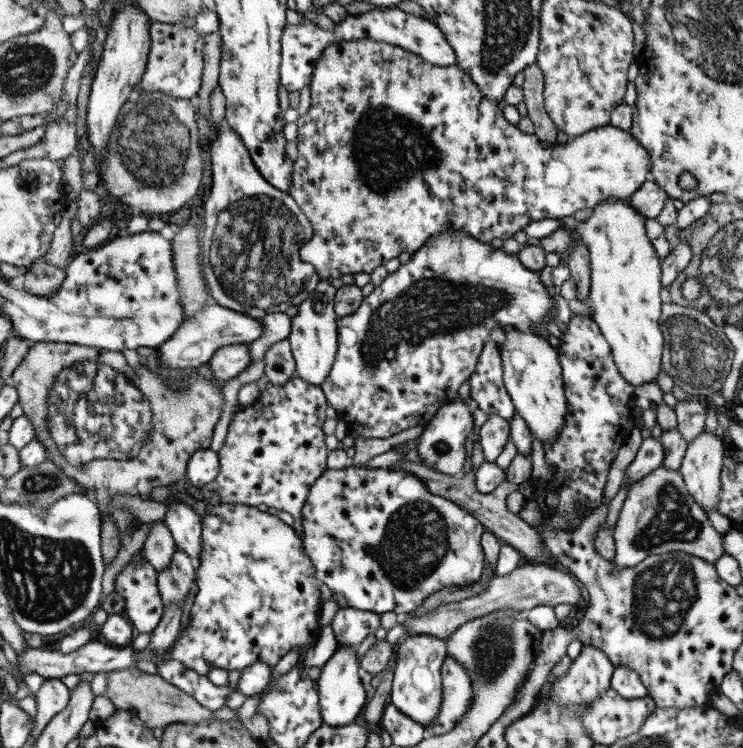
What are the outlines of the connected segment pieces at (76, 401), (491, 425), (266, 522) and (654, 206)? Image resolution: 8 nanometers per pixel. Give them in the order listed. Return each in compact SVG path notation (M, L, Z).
M36 342L33 343L28 349L24 360L16 367L16 370L12 373L12 383L18 391L19 403L24 409L24 417L32 424L35 433L35 440L39 441L45 452L47 453L47 460L53 462L55 466L58 466L60 470L65 473L67 478L75 481L77 486L80 486L84 491L90 492L90 496L97 504L101 514L108 514L114 518L119 534L119 542L124 545L127 541L131 540L132 534L134 534L141 526L140 519L130 513L130 509L126 507L118 507L114 505L112 498L118 494L130 494L130 496L138 496L140 500L151 500L150 492L154 488L169 487L172 484L176 484L179 480L186 478L187 462L194 455L194 452L198 450L211 449L211 440L214 435L214 428L218 423L219 417L222 416L223 405L227 402L222 393L222 381L218 379L208 379L204 374L197 372L188 372L190 377L186 379L186 384L182 387L172 387L170 380L156 374L156 372L150 372L150 368L142 366L140 363L136 368L130 367L126 358L120 351L109 351L106 349L98 349L97 347L89 347L82 345L71 345L62 342Z
M490 415L488 421L479 431L480 444L484 451L484 459L495 462L503 454L506 444L511 440L511 426L500 416Z
M220 503L212 507L210 512L201 521L202 530L202 553L199 555L200 564L196 571L196 586L198 592L194 598L194 603L190 611L189 624L181 635L176 638L172 650L164 656L164 660L170 660L171 663L184 664L188 669L198 672L200 676L208 674L214 668L224 668L226 670L239 670L243 672L246 667L258 662L264 661L270 668L274 668L276 663L280 661L286 653L292 649L300 649L300 654L310 652L316 642L316 635L320 631L320 609L322 608L322 596L320 588L318 588L318 578L316 578L316 570L310 558L303 550L302 541L295 534L296 531L292 525L284 523L278 515L260 511L255 506L243 504Z
M648 178L640 189L630 195L628 204L645 218L656 219L664 209L667 198L668 195L662 186Z

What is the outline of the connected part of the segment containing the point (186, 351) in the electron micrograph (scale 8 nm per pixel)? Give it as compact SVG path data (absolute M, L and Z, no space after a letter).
M206 304L192 317L183 321L170 340L158 346L158 366L181 368L208 363L218 348L230 344L246 343L262 337L262 320L240 314L218 304Z

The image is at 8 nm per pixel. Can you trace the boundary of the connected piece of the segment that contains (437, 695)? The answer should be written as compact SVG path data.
M430 634L407 636L397 646L398 653L391 691L391 703L408 718L418 722L425 729L433 726L434 720L442 708L442 662L447 656L448 638L436 638Z

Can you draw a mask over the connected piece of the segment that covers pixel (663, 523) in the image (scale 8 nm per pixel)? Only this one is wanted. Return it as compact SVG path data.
M658 468L627 492L614 528L615 556L612 564L618 568L632 568L652 554L666 552L686 552L715 563L725 554L723 536L712 527L707 513L690 496L681 473Z

